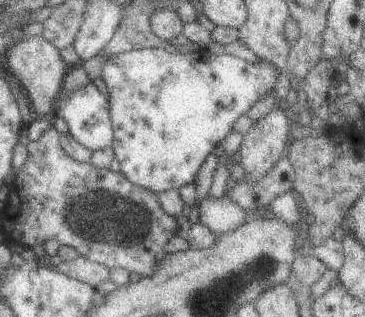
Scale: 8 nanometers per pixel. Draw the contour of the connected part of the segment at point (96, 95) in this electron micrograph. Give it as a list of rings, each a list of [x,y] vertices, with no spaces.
[[[92,82],[69,93],[54,110],[66,122],[67,133],[82,147],[94,152],[111,146],[107,97]]]

